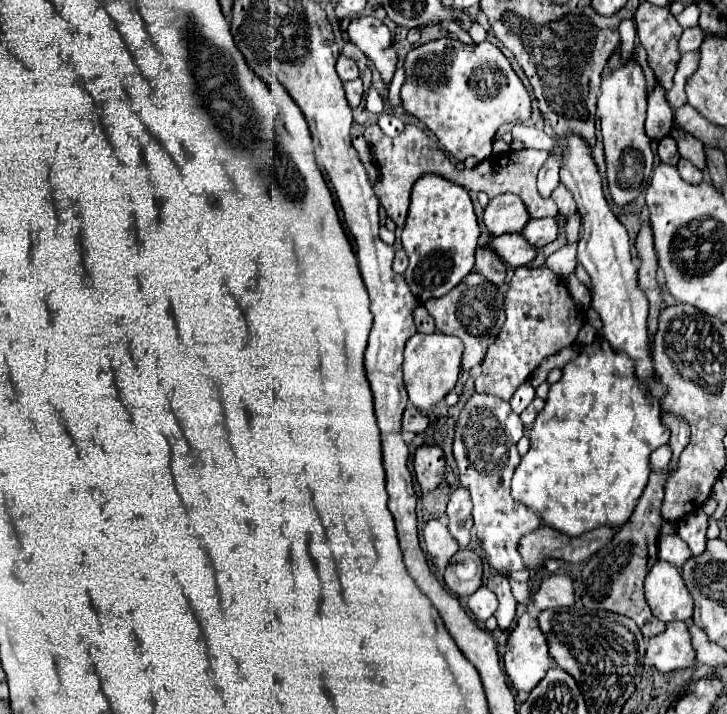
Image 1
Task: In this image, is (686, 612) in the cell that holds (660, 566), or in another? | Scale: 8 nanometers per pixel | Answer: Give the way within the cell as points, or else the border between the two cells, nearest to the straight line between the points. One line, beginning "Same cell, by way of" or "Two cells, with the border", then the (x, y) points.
Same cell, by way of (682, 600)

